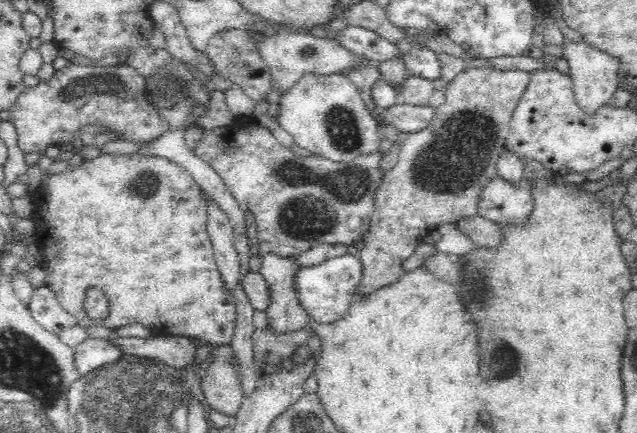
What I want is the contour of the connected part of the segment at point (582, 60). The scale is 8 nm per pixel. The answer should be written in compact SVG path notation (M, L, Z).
M586 41L566 42L562 45L564 58L567 59L572 78L573 90L576 101L583 111L592 115L605 103L611 100L615 90L619 88L618 70L619 59L591 47Z

